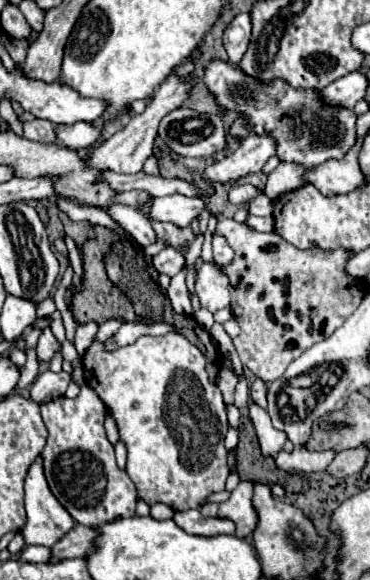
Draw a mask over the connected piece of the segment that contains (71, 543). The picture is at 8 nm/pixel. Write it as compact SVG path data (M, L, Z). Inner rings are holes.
M75 525L59 543L51 547L51 561L65 561L65 559L75 559L75 557L85 557L93 551L93 539L97 533L91 527L85 525Z

